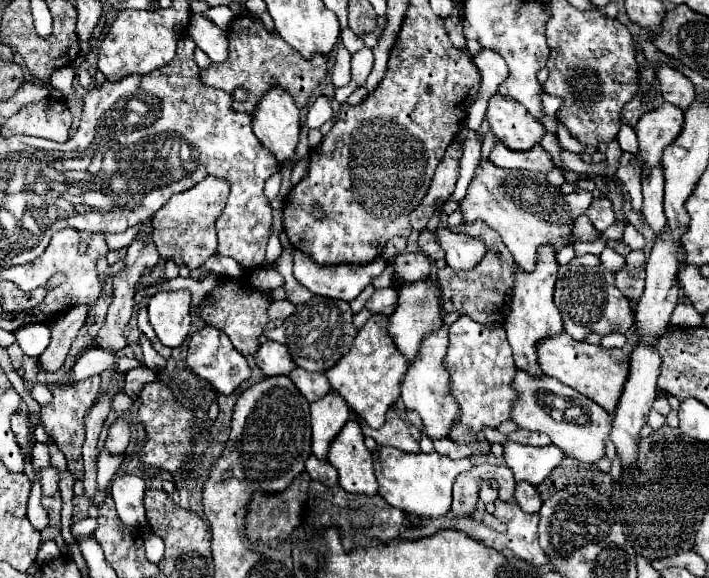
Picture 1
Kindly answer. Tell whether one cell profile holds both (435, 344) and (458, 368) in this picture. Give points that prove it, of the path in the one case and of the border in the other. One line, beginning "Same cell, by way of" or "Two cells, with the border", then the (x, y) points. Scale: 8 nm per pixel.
Two cells, with the border (448, 327), (448, 350), (446, 351), (444, 363), (450, 374), (450, 393), (453, 393), (459, 407), (458, 422), (454, 423)

